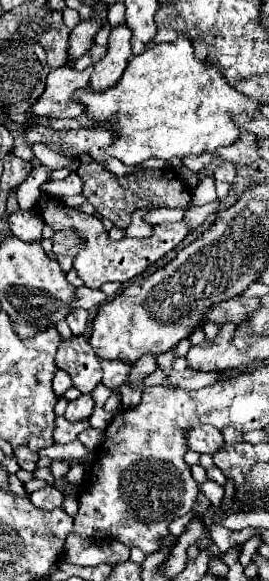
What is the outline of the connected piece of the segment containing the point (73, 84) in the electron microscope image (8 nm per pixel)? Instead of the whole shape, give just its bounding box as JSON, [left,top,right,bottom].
[31,67,93,117]

